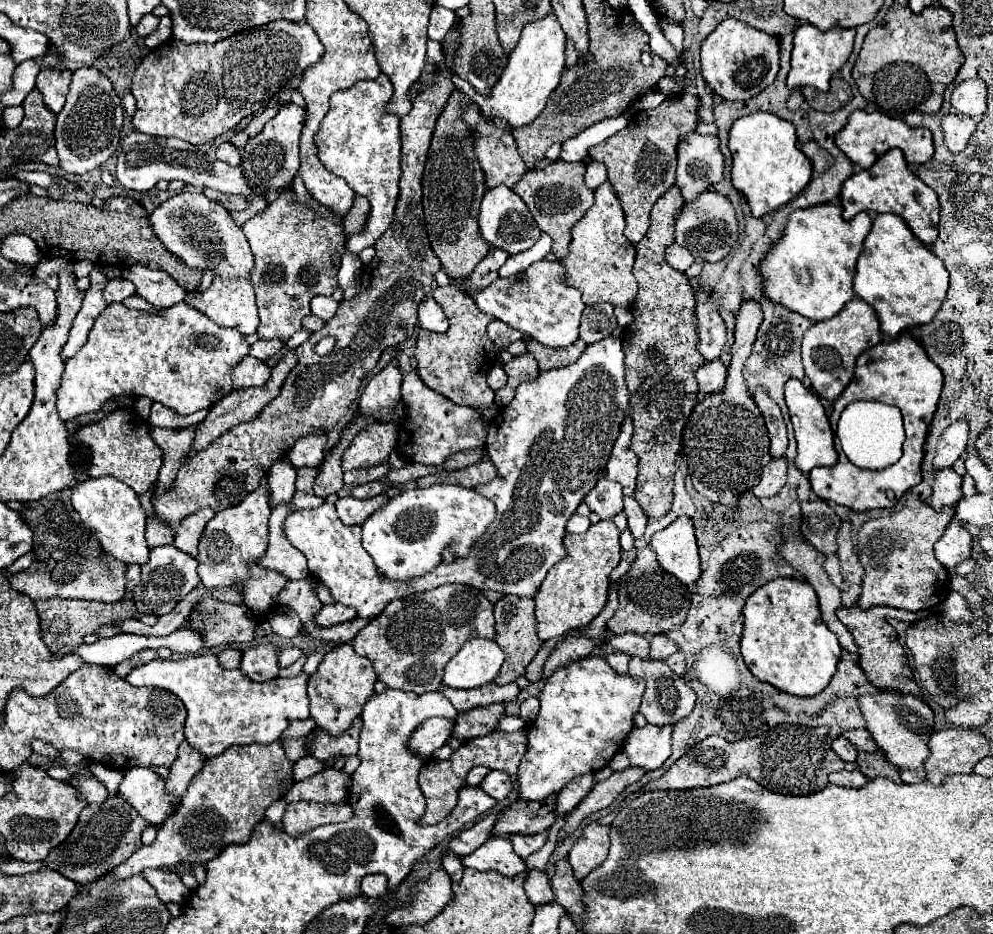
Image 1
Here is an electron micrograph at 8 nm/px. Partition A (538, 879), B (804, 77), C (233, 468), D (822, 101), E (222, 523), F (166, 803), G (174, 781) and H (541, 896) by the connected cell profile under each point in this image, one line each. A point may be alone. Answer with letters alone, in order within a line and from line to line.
A H
B
C
D
E
F
G

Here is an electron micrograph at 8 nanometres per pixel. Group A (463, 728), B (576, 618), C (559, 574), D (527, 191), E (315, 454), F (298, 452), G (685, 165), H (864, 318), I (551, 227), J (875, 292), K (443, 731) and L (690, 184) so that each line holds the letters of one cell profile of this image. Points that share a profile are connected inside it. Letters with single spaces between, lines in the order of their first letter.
A
B C
D I
E F
G L
H
J
K

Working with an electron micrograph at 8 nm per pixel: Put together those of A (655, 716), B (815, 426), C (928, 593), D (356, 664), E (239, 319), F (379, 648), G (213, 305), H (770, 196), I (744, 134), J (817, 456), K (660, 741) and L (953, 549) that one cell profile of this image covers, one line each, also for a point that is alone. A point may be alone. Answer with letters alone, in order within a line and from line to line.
A
B J
C
D
E G
F
H I
K
L

